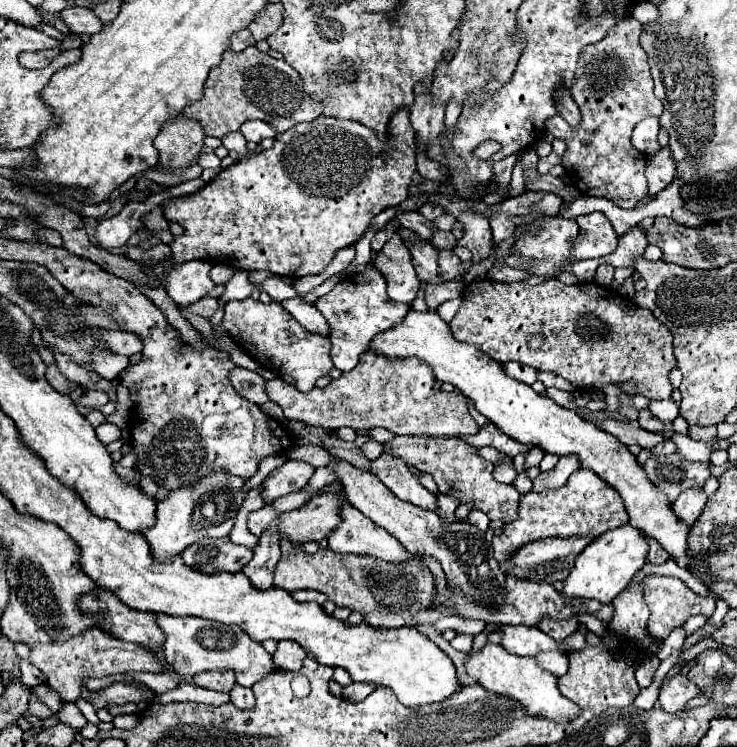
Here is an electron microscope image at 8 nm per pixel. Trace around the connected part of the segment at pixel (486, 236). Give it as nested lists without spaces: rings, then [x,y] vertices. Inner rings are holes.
[[[468,208],[458,216],[458,222],[464,224],[464,236],[460,244],[472,252],[474,262],[486,260],[492,254],[492,230],[488,218]]]

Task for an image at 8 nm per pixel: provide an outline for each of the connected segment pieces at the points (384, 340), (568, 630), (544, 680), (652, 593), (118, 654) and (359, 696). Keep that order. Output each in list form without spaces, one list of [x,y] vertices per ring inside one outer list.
[[[410,310],[402,324],[378,334],[370,342],[370,350],[384,356],[416,356],[424,360],[434,370],[434,376],[440,382],[448,382],[456,390],[460,390],[466,398],[470,398],[470,402],[482,416],[486,416],[498,430],[502,430],[510,438],[524,444],[534,444],[544,452],[558,456],[578,454],[582,468],[594,470],[604,482],[620,492],[630,516],[630,526],[642,530],[646,536],[656,538],[678,566],[690,566],[690,570],[694,570],[696,576],[702,578],[704,564],[686,556],[688,530],[682,526],[682,522],[678,522],[676,514],[666,502],[666,496],[660,490],[654,490],[654,484],[648,482],[644,468],[636,462],[636,456],[630,454],[630,450],[622,442],[618,442],[618,438],[592,426],[592,422],[580,418],[578,414],[574,414],[574,410],[566,410],[554,404],[554,400],[550,400],[548,396],[536,394],[528,384],[506,376],[502,364],[482,354],[478,348],[474,348],[474,344],[454,340],[454,336],[450,334],[450,326],[436,312]]]
[[[542,622],[540,630],[554,638],[556,642],[560,642],[578,630],[578,622]]]
[[[486,642],[486,646],[478,654],[470,654],[466,660],[466,672],[472,678],[476,678],[476,682],[488,692],[518,700],[528,716],[538,716],[538,718],[552,720],[556,724],[566,724],[578,718],[580,714],[580,708],[574,702],[570,702],[566,696],[562,696],[562,692],[558,690],[556,676],[552,676],[546,670],[540,670],[534,658],[508,654],[500,644]]]
[[[656,574],[644,578],[644,600],[652,612],[650,620],[648,620],[648,630],[656,638],[668,638],[668,634],[674,628],[684,626],[688,616],[694,616],[694,614],[710,616],[716,606],[714,598],[702,598],[702,596],[694,594],[682,580],[670,578],[670,576],[656,576]]]
[[[88,628],[66,642],[36,642],[30,646],[30,662],[46,676],[46,684],[56,690],[64,702],[76,702],[82,696],[82,688],[86,686],[88,678],[108,678],[122,672],[160,674],[166,670],[152,650],[118,640],[100,628]]]
[[[352,682],[350,686],[346,686],[344,688],[344,698],[348,698],[348,700],[352,700],[352,702],[362,702],[366,696],[370,696],[372,692],[376,690],[376,686],[372,686],[370,682],[362,682],[362,684],[358,684],[358,682]]]

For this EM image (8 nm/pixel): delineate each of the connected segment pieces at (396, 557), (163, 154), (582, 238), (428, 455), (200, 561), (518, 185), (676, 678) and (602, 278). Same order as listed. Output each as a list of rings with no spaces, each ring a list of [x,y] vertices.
[[[344,502],[344,506],[342,506],[342,524],[328,536],[328,544],[330,544],[330,550],[340,552],[340,554],[372,556],[376,560],[384,560],[384,562],[392,562],[392,564],[404,564],[404,562],[410,562],[410,560],[418,558],[416,554],[408,552],[390,532],[386,532],[384,528],[370,522],[370,518],[362,516],[348,502]]]
[[[178,114],[174,120],[164,124],[154,140],[160,154],[160,166],[166,170],[190,166],[200,156],[204,138],[206,134],[194,118]]]
[[[592,212],[586,216],[576,218],[580,226],[580,234],[572,244],[572,260],[586,260],[586,258],[602,258],[614,252],[618,242],[618,234],[614,232],[612,224],[602,212]]]
[[[396,436],[392,442],[386,442],[386,452],[402,458],[408,466],[418,468],[420,472],[432,474],[439,493],[448,494],[458,504],[472,504],[474,510],[482,510],[490,520],[512,522],[518,516],[520,494],[514,486],[506,486],[494,480],[494,464],[482,460],[478,450],[460,438],[434,438],[434,436]]]
[[[202,538],[188,546],[182,560],[200,572],[240,572],[250,560],[252,550],[230,542],[230,538]]]
[[[520,159],[517,160],[514,166],[510,187],[510,197],[516,197],[526,191],[526,185],[523,178],[523,167],[522,162],[520,162]]]
[[[674,674],[672,678],[666,678],[660,686],[660,698],[658,702],[666,712],[682,712],[694,696],[698,696],[700,690],[694,686],[694,682],[688,680],[684,674]]]
[[[598,266],[594,282],[598,282],[600,286],[610,286],[612,284],[612,276],[614,276],[614,268],[612,266]]]

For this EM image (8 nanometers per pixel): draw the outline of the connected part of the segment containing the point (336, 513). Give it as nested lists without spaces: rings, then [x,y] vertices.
[[[326,492],[312,498],[298,510],[280,514],[278,532],[286,534],[290,542],[320,542],[340,524],[340,506],[344,492]]]

